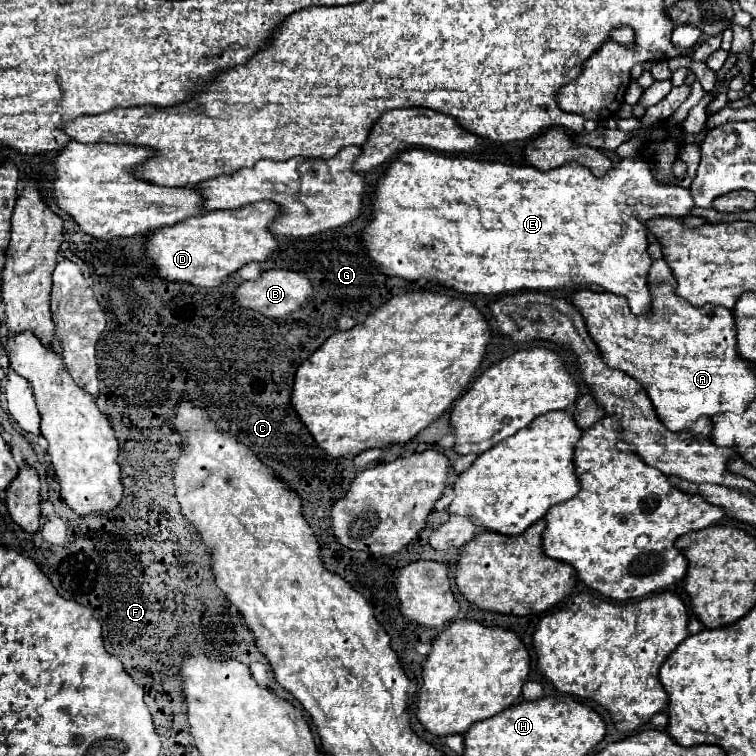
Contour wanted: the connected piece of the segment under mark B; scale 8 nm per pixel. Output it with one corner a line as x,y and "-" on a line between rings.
266,270
258,280
242,282
236,288
234,296
240,302
240,306
252,308
252,310
256,310
256,312
260,312
264,316
270,316
270,318
282,318
282,316
288,316
294,310
302,308
302,304
306,304
314,296
314,284
302,272
292,272
292,270

